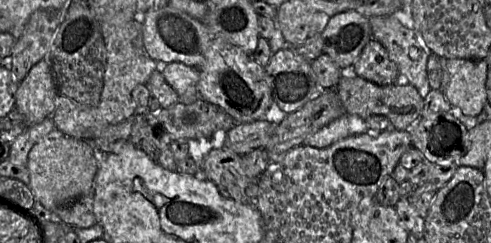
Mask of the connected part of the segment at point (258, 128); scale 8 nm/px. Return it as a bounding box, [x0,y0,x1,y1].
[224,120,276,156]

